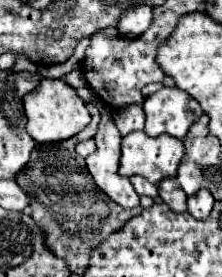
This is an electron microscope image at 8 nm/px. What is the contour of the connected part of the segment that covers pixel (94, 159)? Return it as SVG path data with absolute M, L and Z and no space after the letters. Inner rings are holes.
M87 84L77 88L76 92L85 102L95 103L101 113L99 130L97 130L97 133L95 134L97 150L85 158L89 174L93 176L95 184L97 184L97 186L99 186L99 188L101 188L101 190L103 190L103 192L105 192L105 194L111 198L111 200L115 200L119 206L123 206L123 208L135 208L135 206L139 206L139 194L133 190L133 186L131 186L129 178L123 178L123 176L119 174L119 146L121 146L121 134L119 134L117 126L115 126L115 124L113 124L113 120L111 120L108 107L104 102L99 100L99 97L97 94L95 94L95 91L91 90Z

